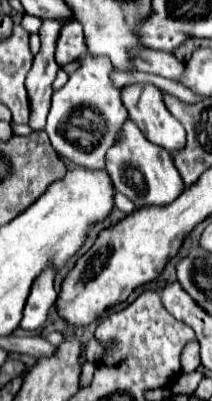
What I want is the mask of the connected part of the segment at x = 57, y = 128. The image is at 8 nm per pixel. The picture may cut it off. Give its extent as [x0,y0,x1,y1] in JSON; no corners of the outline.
[47,55,127,169]

